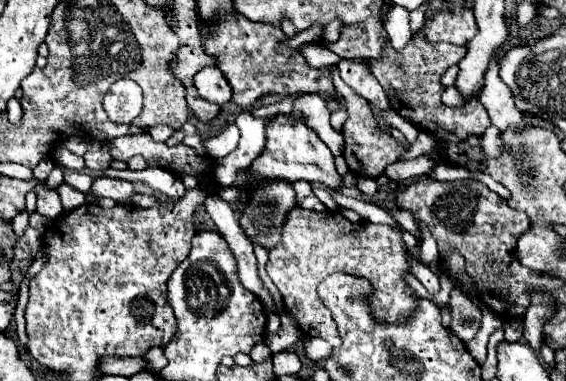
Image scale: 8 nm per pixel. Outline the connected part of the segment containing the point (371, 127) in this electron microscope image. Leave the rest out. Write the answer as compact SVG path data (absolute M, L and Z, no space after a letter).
M336 71L336 77L332 77L332 79L334 79L334 85L336 85L336 89L338 89L340 93L346 91L344 101L348 103L348 105L346 105L348 119L344 121L344 127L342 127L342 137L344 137L344 151L342 151L342 155L344 155L344 159L346 159L346 163L348 163L348 169L350 169L352 173L360 175L360 177L372 177L372 179L376 179L376 177L386 169L386 165L394 163L400 155L404 155L406 149L404 149L394 137L390 137L388 133L382 133L382 129L378 129L370 105L368 105L362 97L358 97L358 95L340 79L338 71Z

